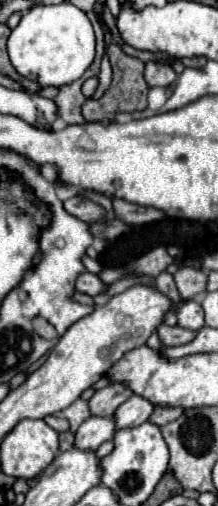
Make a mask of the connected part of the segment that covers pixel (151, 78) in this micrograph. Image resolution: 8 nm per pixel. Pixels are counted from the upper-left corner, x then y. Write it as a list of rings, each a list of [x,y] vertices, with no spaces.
[[[148,62],[144,76],[150,86],[170,86],[176,80],[176,72],[172,70],[172,66],[160,62]]]

